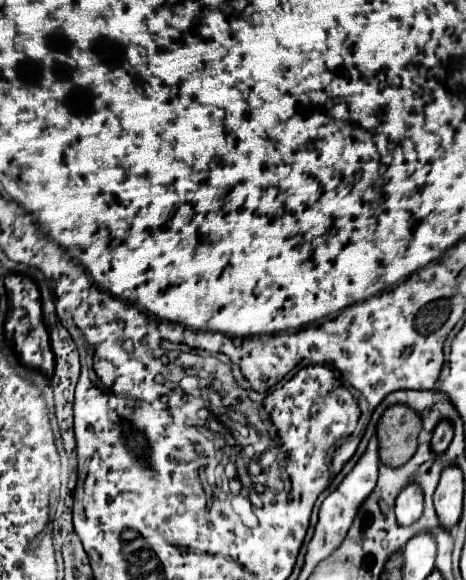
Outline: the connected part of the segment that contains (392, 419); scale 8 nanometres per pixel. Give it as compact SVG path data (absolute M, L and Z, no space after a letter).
M394 405L386 409L376 433L380 461L388 467L406 465L416 453L420 429L422 421L412 409L404 405Z

